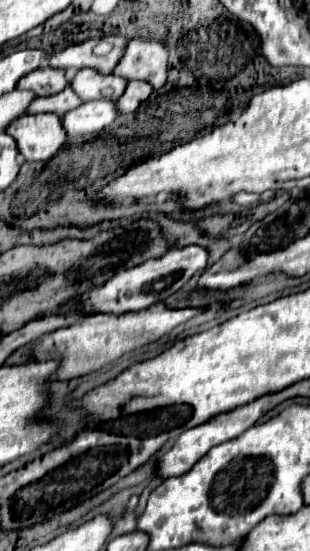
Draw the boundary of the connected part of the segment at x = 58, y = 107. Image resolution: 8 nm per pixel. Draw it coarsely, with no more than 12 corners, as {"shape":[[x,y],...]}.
{"shape":[[70,86],[46,98],[34,98],[28,112],[64,112],[78,108],[82,100]]}

